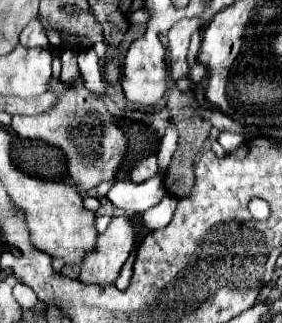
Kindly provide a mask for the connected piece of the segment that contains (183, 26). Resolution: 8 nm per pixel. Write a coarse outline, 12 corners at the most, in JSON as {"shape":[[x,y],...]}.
{"shape":[[199,20],[177,22],[169,38],[169,76],[187,76],[189,38]]}

